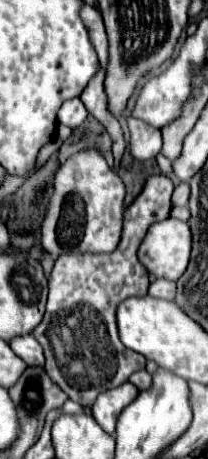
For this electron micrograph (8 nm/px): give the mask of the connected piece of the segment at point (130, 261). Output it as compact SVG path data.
M151 175L145 181L143 191L135 197L135 201L125 207L125 219L123 219L123 231L117 251L111 251L109 255L61 255L55 261L55 267L49 277L49 301L43 321L33 329L33 337L41 343L45 351L45 371L53 379L53 383L61 385L61 391L67 393L69 399L77 401L79 405L91 409L97 395L109 387L117 387L129 379L133 371L145 369L145 357L127 349L119 341L117 333L117 307L129 299L129 297L145 297L149 289L149 273L137 259L137 249L147 233L147 229L165 217L169 217L171 211L171 193L175 185L171 177L167 175Z

